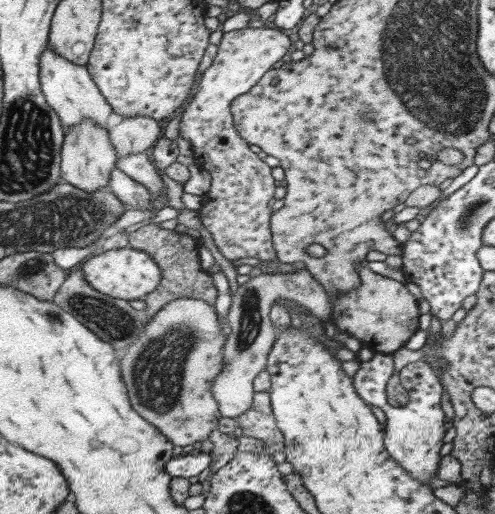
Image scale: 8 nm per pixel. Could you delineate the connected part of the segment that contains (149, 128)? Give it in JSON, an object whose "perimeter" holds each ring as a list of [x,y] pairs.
{"perimeter":[[[139,115],[127,116],[107,131],[115,159],[125,154],[149,151],[159,137],[157,120]]]}

